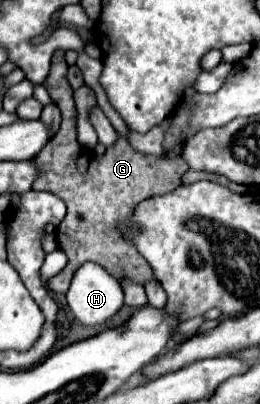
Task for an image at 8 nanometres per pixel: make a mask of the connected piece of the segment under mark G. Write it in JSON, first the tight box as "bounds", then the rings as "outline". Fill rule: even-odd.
{"bounds":[33,50,223,294],"outline":[[[57,50],[53,54],[51,70],[43,86],[47,88],[53,102],[59,106],[63,114],[63,122],[61,122],[61,130],[33,158],[39,170],[39,176],[33,182],[33,190],[53,192],[57,198],[61,198],[67,204],[67,214],[63,222],[59,224],[55,238],[57,238],[59,248],[67,254],[69,262],[57,276],[49,280],[49,290],[65,294],[69,290],[71,276],[83,262],[95,262],[103,266],[117,280],[129,278],[137,284],[145,284],[147,280],[153,278],[149,264],[137,254],[137,250],[131,244],[125,244],[123,236],[113,228],[113,222],[125,220],[127,216],[131,216],[133,208],[141,200],[167,194],[175,190],[179,184],[193,184],[199,180],[211,180],[211,182],[216,180],[223,184],[223,180],[217,174],[189,170],[189,166],[185,164],[181,156],[169,158],[169,156],[149,156],[149,154],[137,152],[121,136],[117,144],[113,144],[113,148],[107,148],[103,156],[91,154],[87,160],[87,150],[81,148],[75,138],[75,104],[73,104],[73,88],[69,86],[67,79],[68,68],[65,51]],[[79,220],[91,222],[91,224],[81,224]]]}

